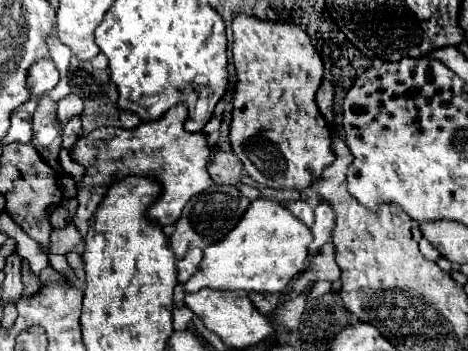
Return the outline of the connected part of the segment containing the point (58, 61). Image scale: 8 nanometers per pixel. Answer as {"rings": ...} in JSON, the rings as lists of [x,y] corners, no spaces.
{"rings":[[[52,36],[50,48],[52,48],[52,50],[50,50],[50,52],[52,52],[52,60],[54,60],[56,68],[60,70],[60,76],[66,76],[66,68],[68,68],[68,60],[70,60],[72,52],[70,52],[56,36]]]}

